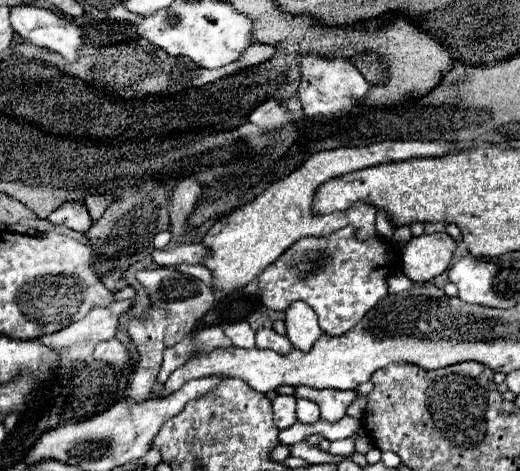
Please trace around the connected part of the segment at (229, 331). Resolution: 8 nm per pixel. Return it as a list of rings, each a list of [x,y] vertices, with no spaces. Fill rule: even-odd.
[[[221,322],[219,328],[225,332],[225,336],[231,338],[233,346],[241,346],[241,348],[255,346],[255,332],[247,322]]]

